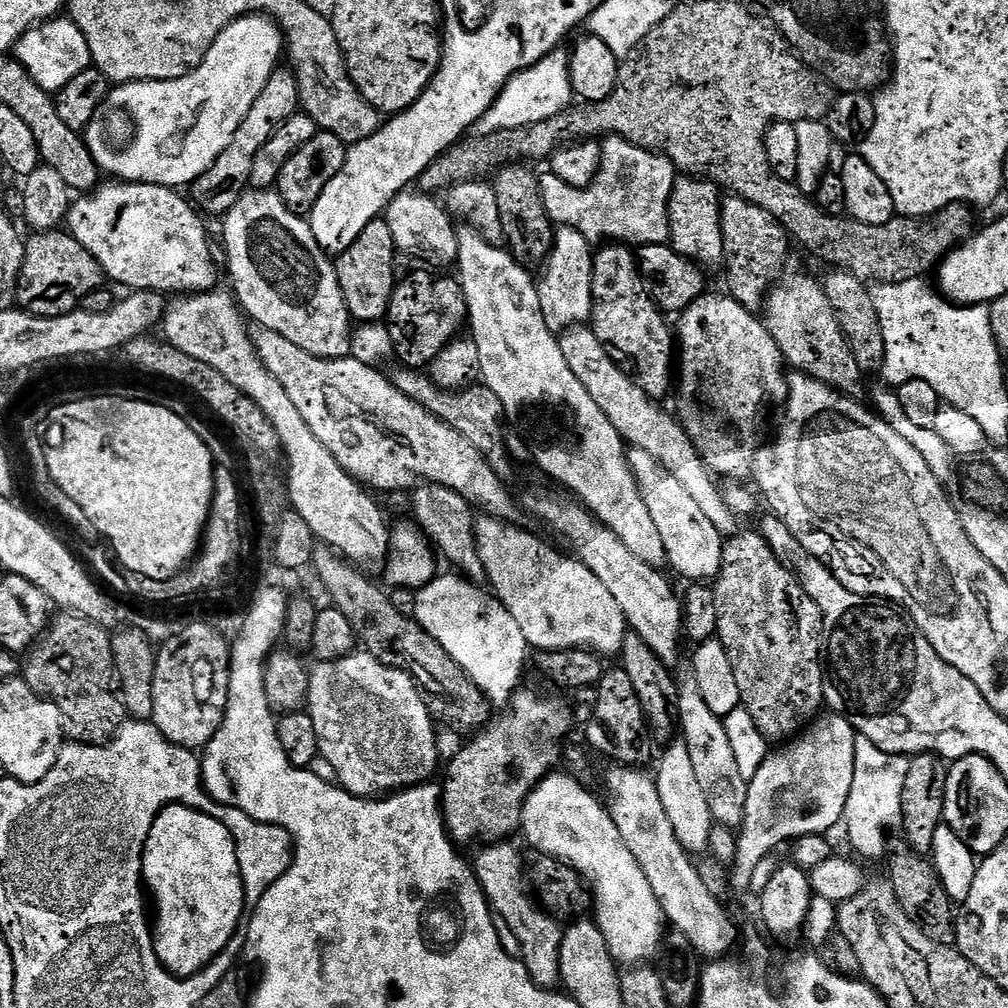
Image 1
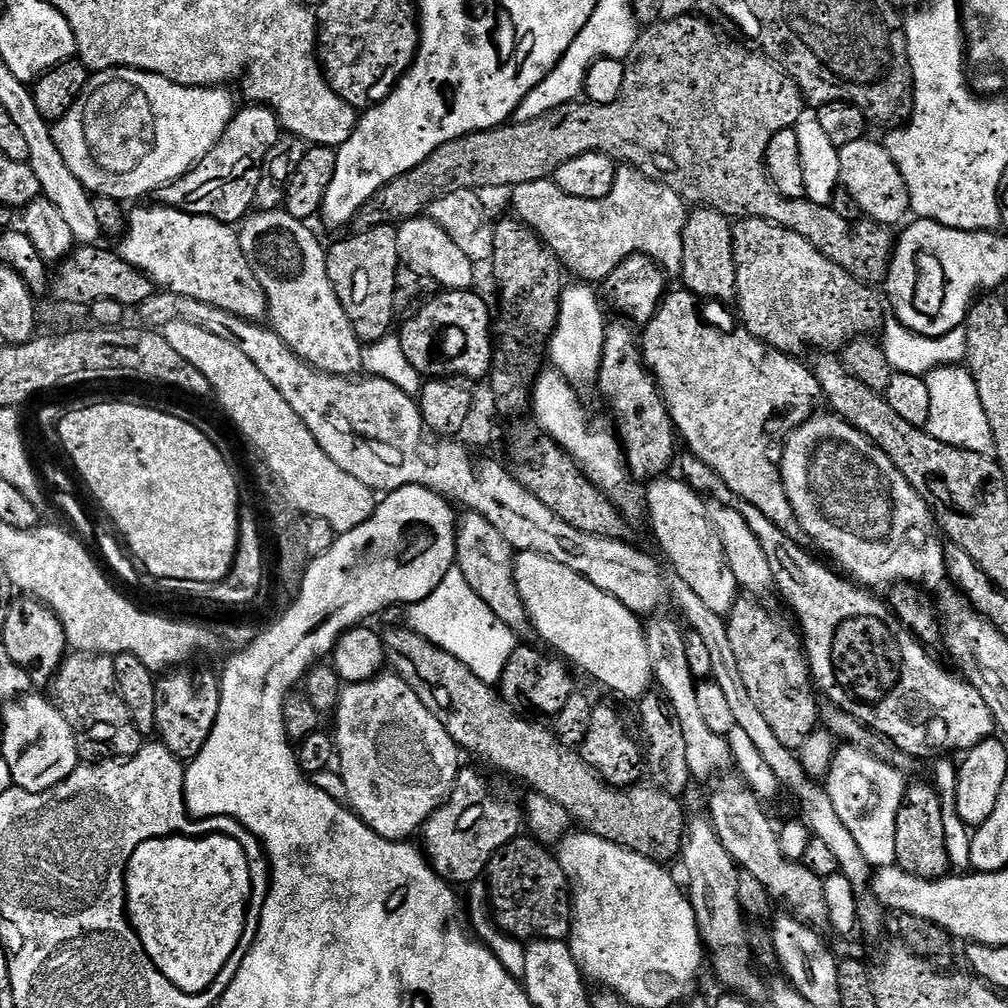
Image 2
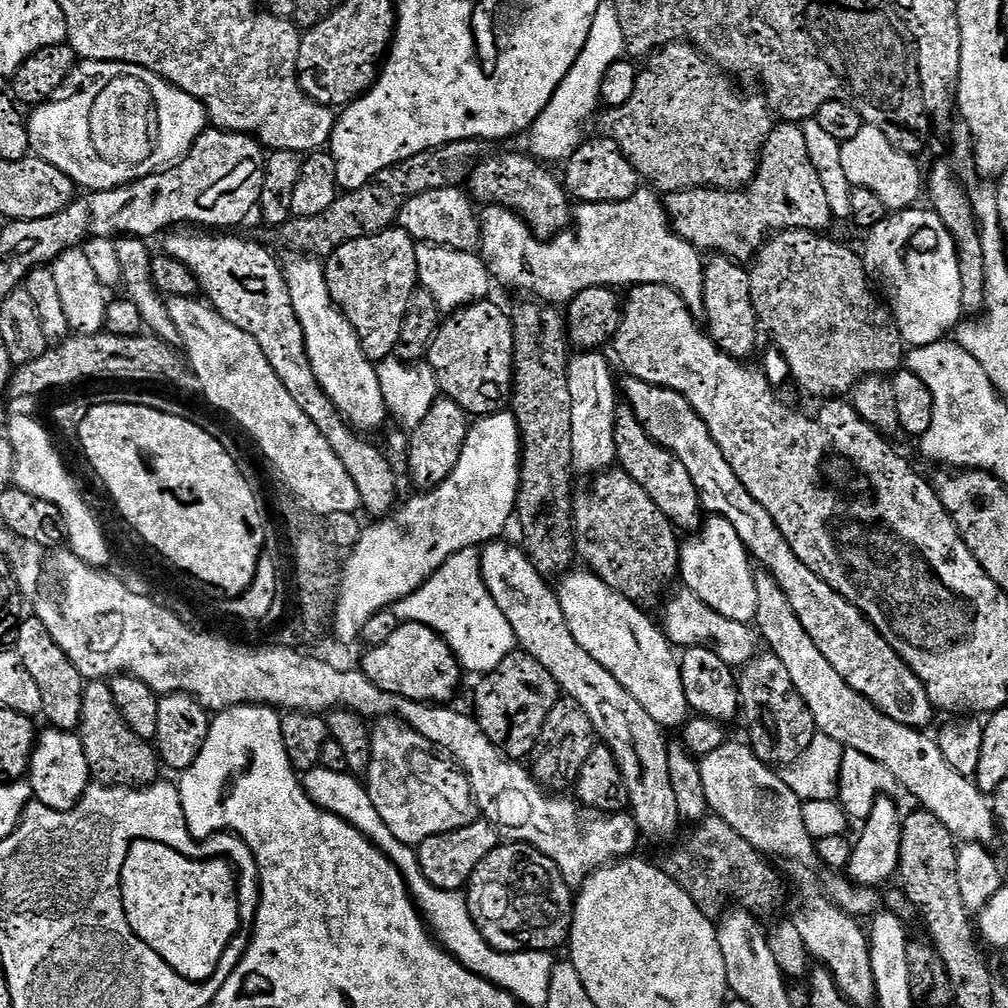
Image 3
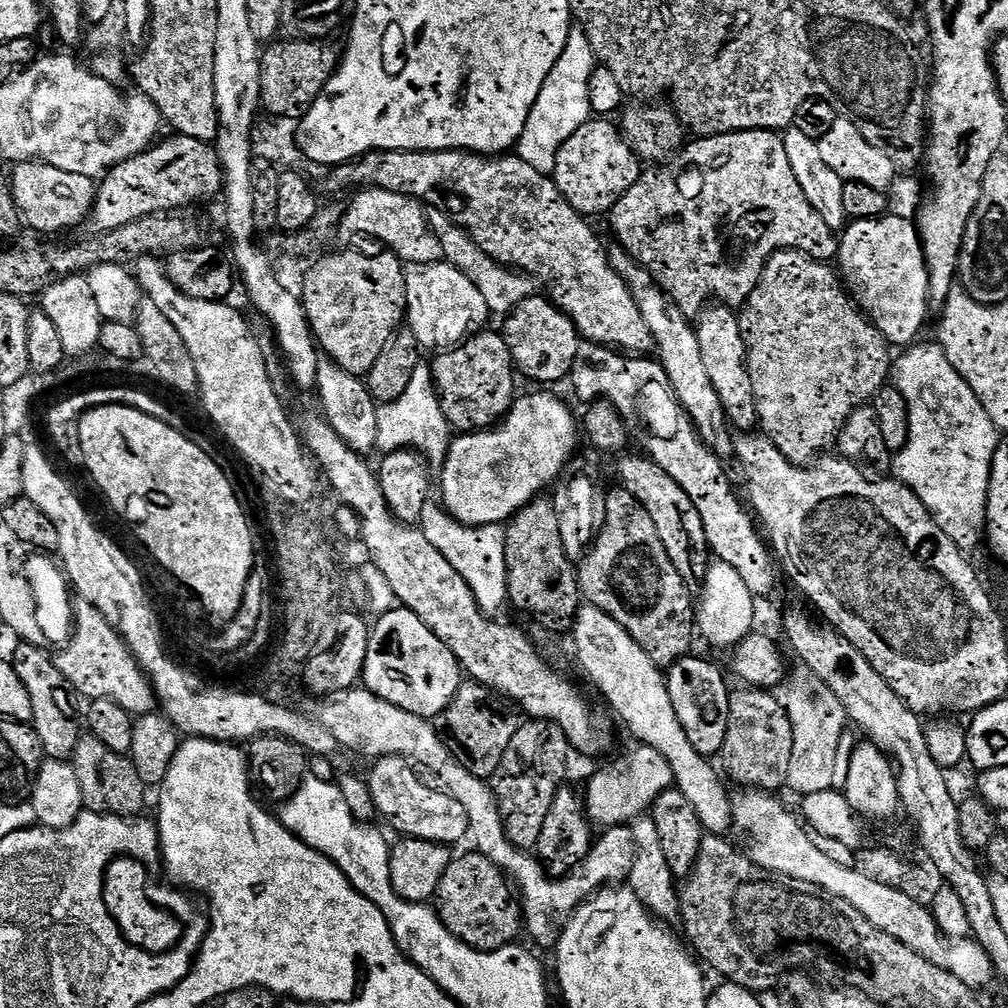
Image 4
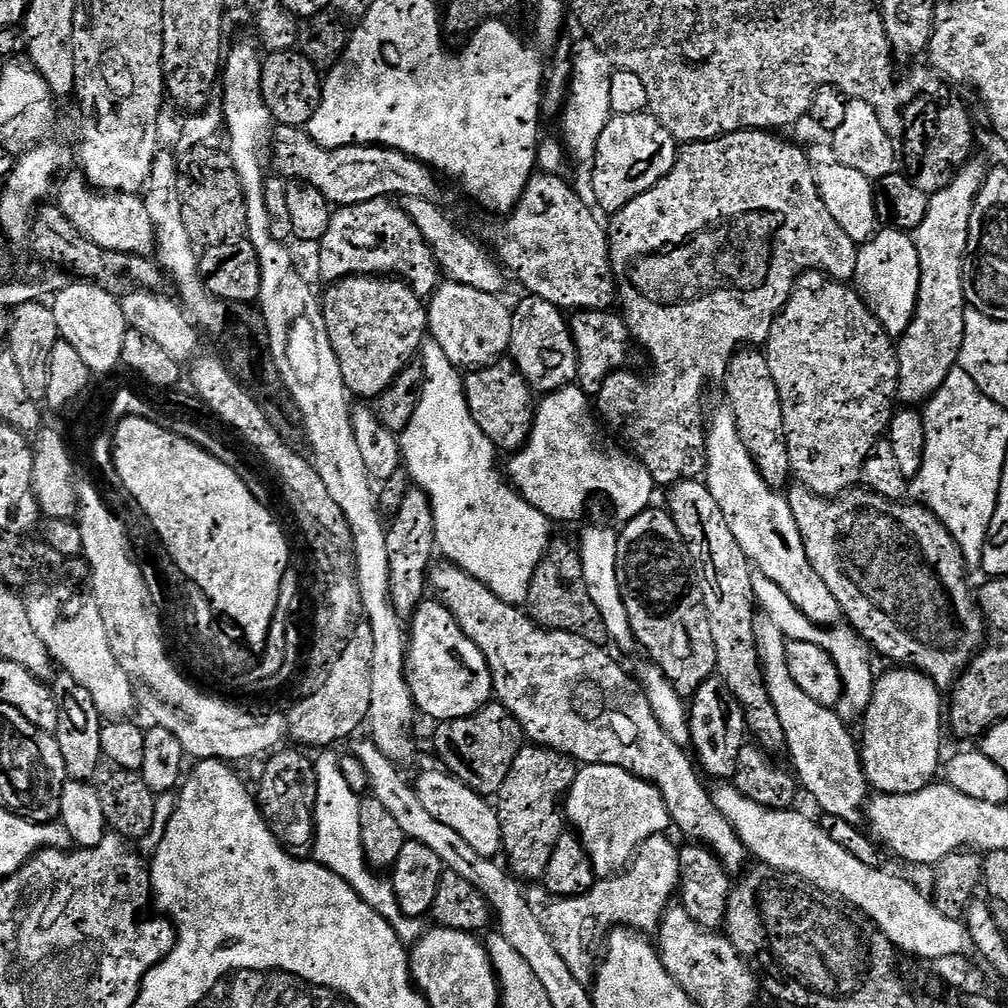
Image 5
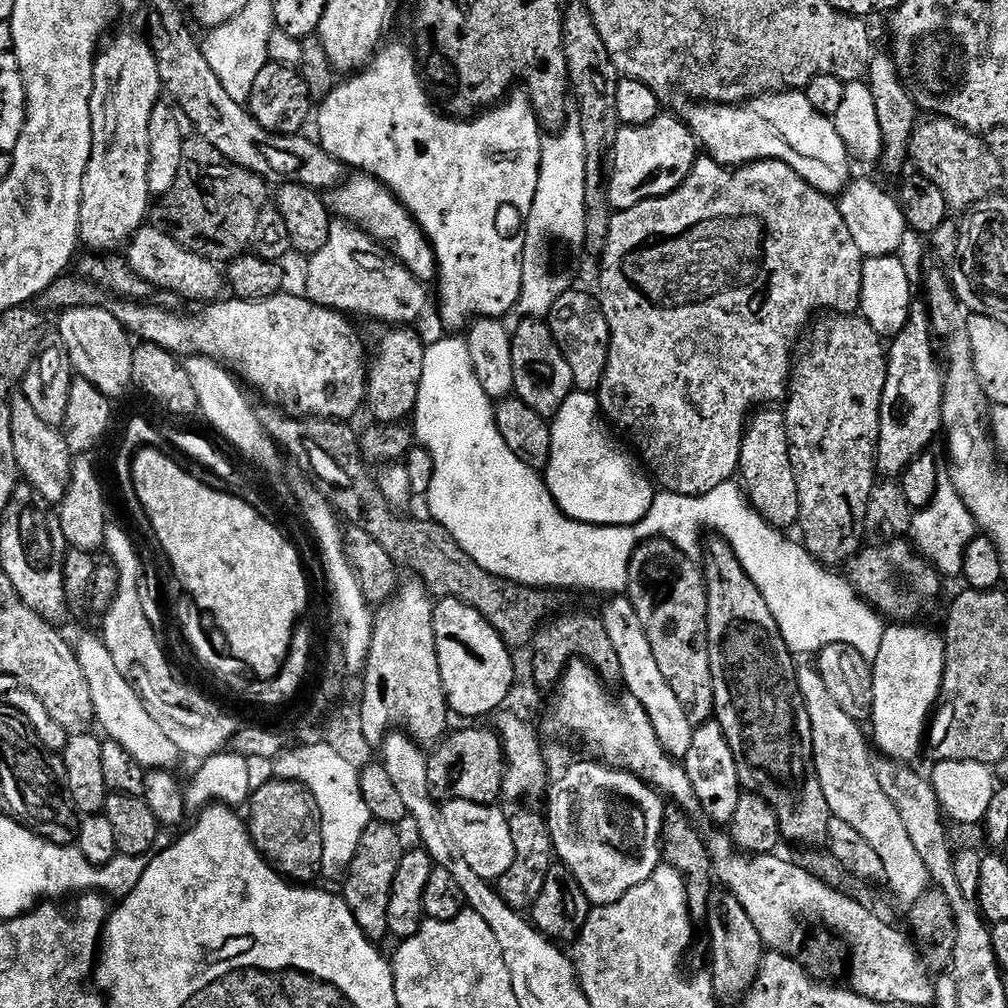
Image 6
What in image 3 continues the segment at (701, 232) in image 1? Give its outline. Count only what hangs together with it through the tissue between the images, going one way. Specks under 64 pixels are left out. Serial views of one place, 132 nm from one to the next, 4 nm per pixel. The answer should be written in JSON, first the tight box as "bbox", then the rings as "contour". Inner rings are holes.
{"bbox":[700,255,758,362],"contour":[[[709,255],[702,268],[700,294],[704,312],[702,324],[708,336],[725,355],[744,362],[756,348],[758,325],[752,312],[752,301],[748,298],[749,273],[740,268],[743,267],[728,256]]]}

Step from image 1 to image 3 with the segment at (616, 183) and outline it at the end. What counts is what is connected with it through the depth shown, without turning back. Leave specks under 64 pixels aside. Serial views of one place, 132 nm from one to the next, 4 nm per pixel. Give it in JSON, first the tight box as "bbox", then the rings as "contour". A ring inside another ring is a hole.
{"bbox":[478,190,702,310],"contour":[[[652,190],[637,191],[635,196],[619,200],[618,202],[610,202],[609,204],[585,204],[583,202],[577,203],[570,212],[570,223],[563,231],[557,232],[551,238],[537,238],[532,235],[528,225],[520,219],[516,213],[511,212],[509,208],[503,208],[500,204],[492,204],[483,209],[484,213],[479,213],[478,224],[480,220],[480,232],[478,228],[478,240],[480,236],[480,248],[478,247],[478,255],[483,261],[484,269],[488,272],[489,277],[493,281],[496,280],[504,288],[509,288],[512,292],[525,292],[528,296],[533,296],[536,300],[541,300],[544,304],[561,304],[567,306],[575,298],[576,295],[582,294],[584,290],[590,290],[591,287],[615,289],[616,284],[628,284],[627,286],[651,286],[657,284],[669,288],[672,292],[677,292],[681,299],[689,309],[696,310],[701,307],[700,281],[702,279],[702,256],[697,249],[693,248],[691,244],[676,235],[667,223],[667,215],[662,207],[661,201],[658,199],[657,193]]]}

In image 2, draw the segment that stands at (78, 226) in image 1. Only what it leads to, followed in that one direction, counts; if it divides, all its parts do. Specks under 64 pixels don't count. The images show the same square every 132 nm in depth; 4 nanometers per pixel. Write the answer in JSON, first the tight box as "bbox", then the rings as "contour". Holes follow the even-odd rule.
{"bbox":[118,208,268,322],"contour":[[[136,208],[127,213],[127,228],[118,240],[118,254],[130,266],[142,270],[157,289],[182,294],[186,298],[198,298],[198,302],[210,302],[243,320],[260,322],[268,316],[267,296],[256,277],[255,267],[247,261],[240,248],[240,238],[235,227],[209,216],[195,216],[176,208]]]}

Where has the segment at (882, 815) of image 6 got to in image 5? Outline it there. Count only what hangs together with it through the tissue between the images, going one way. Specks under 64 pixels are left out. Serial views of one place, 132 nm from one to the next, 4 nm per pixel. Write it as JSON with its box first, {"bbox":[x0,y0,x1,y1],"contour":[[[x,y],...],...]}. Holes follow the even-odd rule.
{"bbox":[761,632,870,823],"contour":[[[778,632],[773,635],[766,655],[761,655],[761,669],[768,697],[782,722],[785,747],[792,756],[797,781],[814,798],[821,813],[857,823],[870,796],[857,737],[855,740],[835,709],[815,702],[794,682],[789,672],[787,641]]]}

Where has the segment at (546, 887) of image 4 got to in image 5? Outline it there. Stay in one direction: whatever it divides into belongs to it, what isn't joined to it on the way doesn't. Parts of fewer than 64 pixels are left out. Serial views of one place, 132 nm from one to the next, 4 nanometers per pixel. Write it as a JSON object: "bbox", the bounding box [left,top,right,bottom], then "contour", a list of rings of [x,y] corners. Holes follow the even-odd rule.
{"bbox":[527,834,680,982],"contour":[[[664,834],[651,836],[644,841],[644,845],[624,871],[615,876],[597,879],[596,885],[585,896],[571,896],[564,900],[560,896],[551,896],[542,886],[527,889],[530,909],[574,978],[583,982],[589,979],[594,968],[592,947],[596,944],[599,932],[607,933],[613,926],[639,930],[644,934],[648,934],[651,928],[652,931],[659,929],[672,900],[670,898],[677,895],[680,886],[680,848],[672,845],[668,838]]]}

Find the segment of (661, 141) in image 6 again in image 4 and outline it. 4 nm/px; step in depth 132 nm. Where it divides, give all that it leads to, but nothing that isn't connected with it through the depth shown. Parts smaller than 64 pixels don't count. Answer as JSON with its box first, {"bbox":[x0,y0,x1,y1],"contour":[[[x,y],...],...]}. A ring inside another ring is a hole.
{"bbox":[554,118,642,214],"contour":[[[592,118],[581,126],[563,145],[554,169],[556,184],[563,189],[572,205],[585,214],[607,213],[642,175],[641,157],[623,131],[608,120],[611,119]]]}

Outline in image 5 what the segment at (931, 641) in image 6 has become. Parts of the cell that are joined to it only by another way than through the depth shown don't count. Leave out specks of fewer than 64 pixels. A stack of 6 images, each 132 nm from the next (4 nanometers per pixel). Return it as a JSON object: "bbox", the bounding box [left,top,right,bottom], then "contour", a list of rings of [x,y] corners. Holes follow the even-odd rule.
{"bbox":[862,668,942,795],"contour":[[[892,668],[877,677],[873,696],[864,712],[862,766],[869,785],[883,795],[917,793],[937,776],[942,742],[942,692],[923,672]]]}

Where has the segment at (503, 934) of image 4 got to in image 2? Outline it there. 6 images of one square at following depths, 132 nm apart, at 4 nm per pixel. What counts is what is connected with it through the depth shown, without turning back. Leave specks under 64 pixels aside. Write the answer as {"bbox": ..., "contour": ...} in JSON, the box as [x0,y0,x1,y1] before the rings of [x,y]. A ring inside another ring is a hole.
{"bbox":[488,838,572,942],"contour":[[[535,838],[511,840],[490,858],[488,904],[504,936],[519,942],[534,940],[567,941],[572,935],[572,894],[560,861]]]}

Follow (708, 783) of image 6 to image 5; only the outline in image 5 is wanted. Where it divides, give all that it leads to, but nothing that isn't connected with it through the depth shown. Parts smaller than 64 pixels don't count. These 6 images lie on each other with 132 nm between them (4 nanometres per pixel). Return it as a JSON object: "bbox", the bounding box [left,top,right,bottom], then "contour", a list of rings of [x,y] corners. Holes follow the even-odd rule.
{"bbox":[690,678,746,782],"contour":[[[719,678],[702,682],[695,696],[690,700],[690,729],[692,744],[696,747],[695,759],[700,759],[699,767],[709,772],[716,782],[728,782],[735,777],[738,766],[738,754],[746,743],[746,725],[744,707],[728,690],[728,685]],[[692,704],[692,706],[691,706]],[[745,736],[745,737],[744,737]]]}

